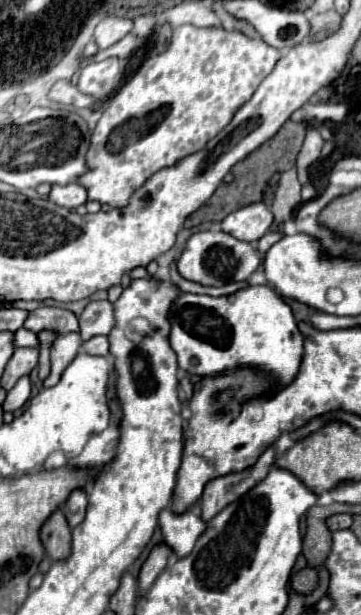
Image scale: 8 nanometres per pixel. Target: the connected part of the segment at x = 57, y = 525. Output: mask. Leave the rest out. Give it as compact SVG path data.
M55 511L41 529L41 541L45 551L55 559L63 561L71 555L71 527L61 511Z

